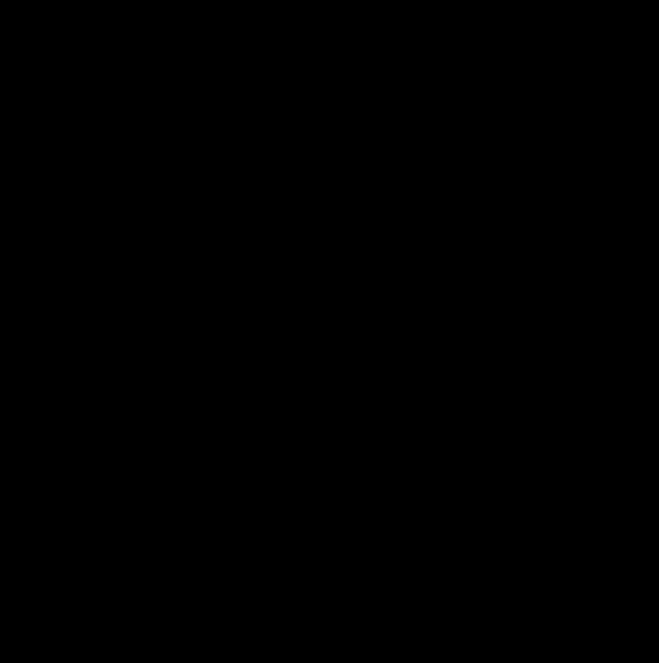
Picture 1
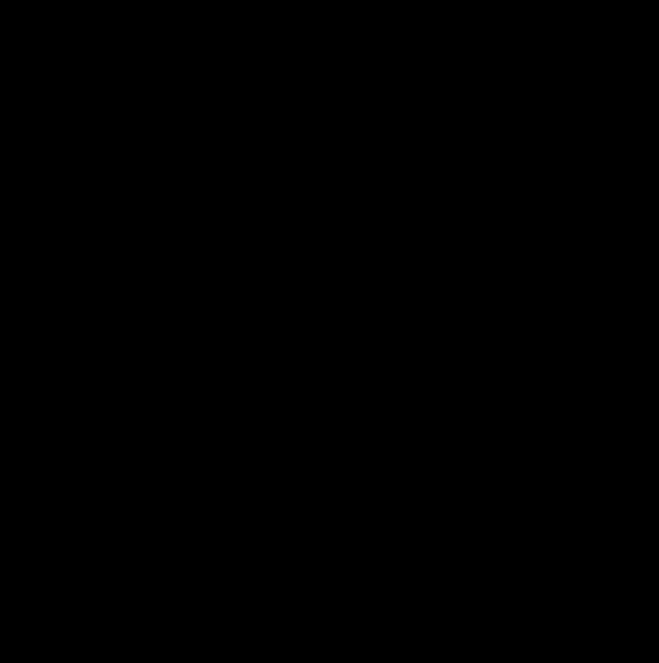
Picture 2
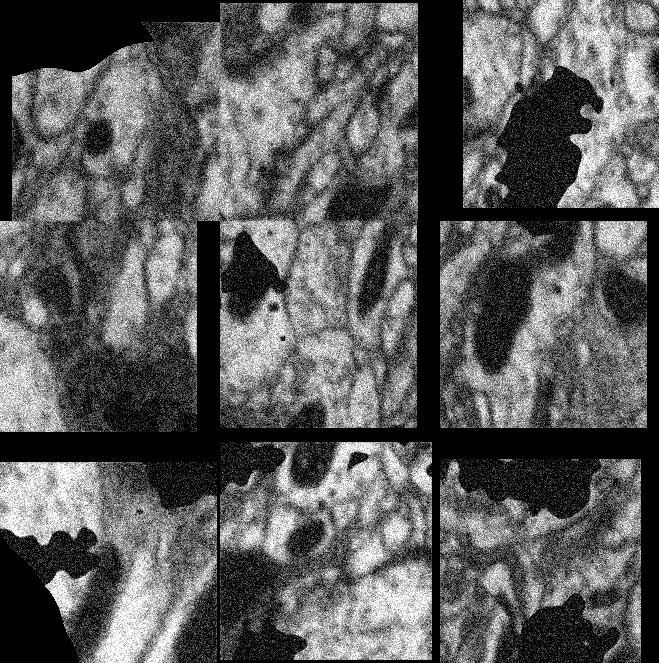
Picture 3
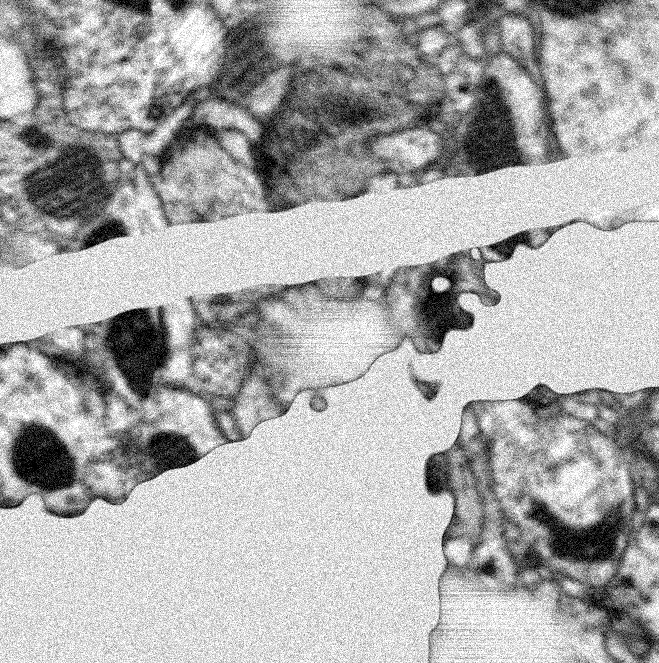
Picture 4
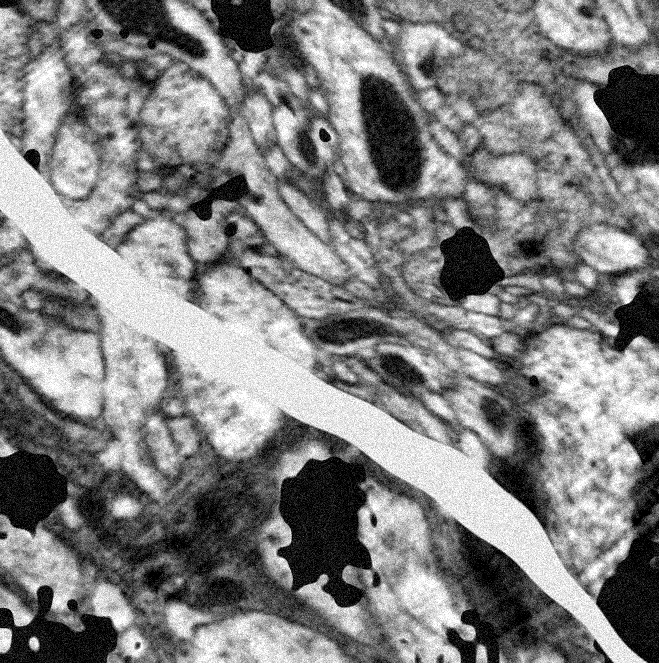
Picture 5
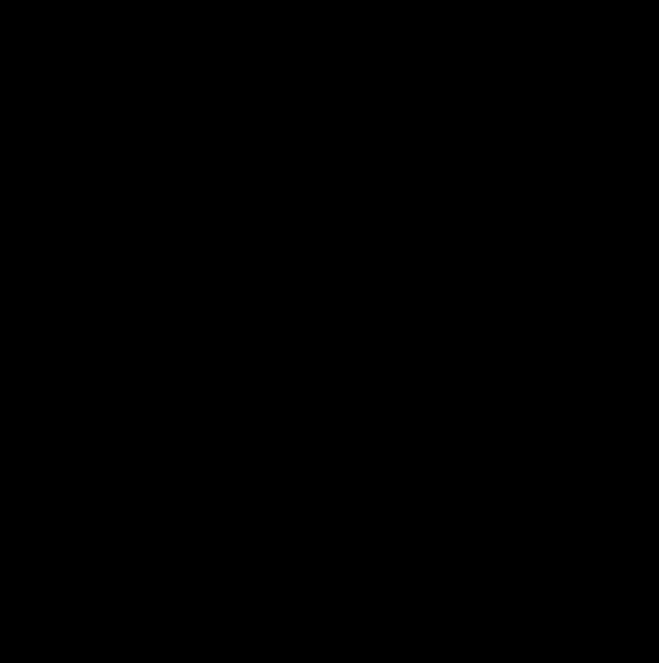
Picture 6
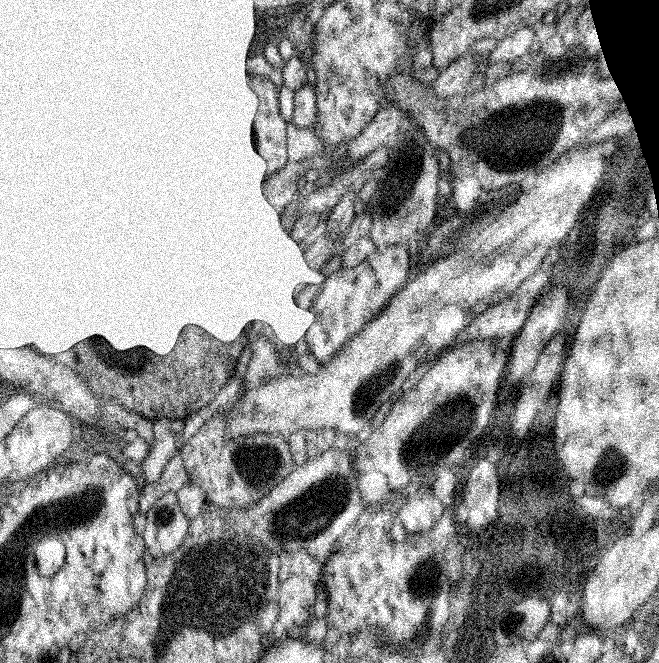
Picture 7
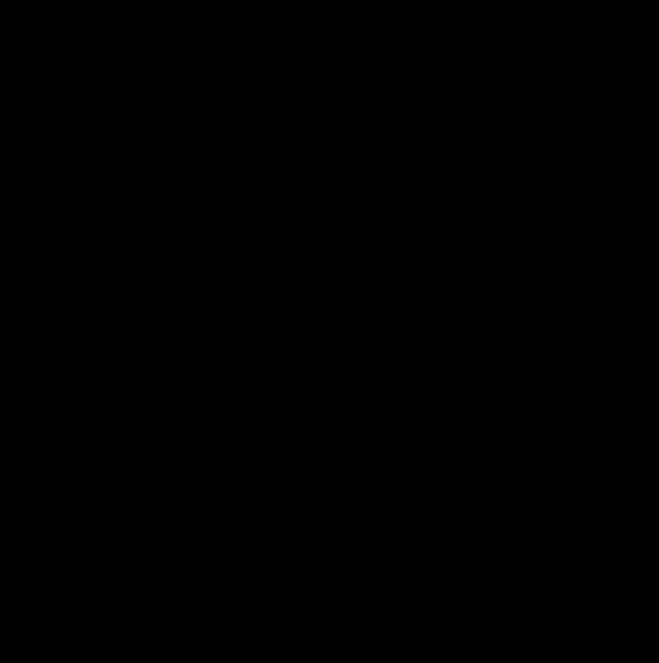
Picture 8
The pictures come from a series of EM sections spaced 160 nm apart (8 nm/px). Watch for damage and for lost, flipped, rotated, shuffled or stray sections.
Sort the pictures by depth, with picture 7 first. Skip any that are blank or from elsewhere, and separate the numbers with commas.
7, 4, 3, 5

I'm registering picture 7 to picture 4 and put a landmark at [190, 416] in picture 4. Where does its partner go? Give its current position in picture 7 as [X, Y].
[364, 455]

